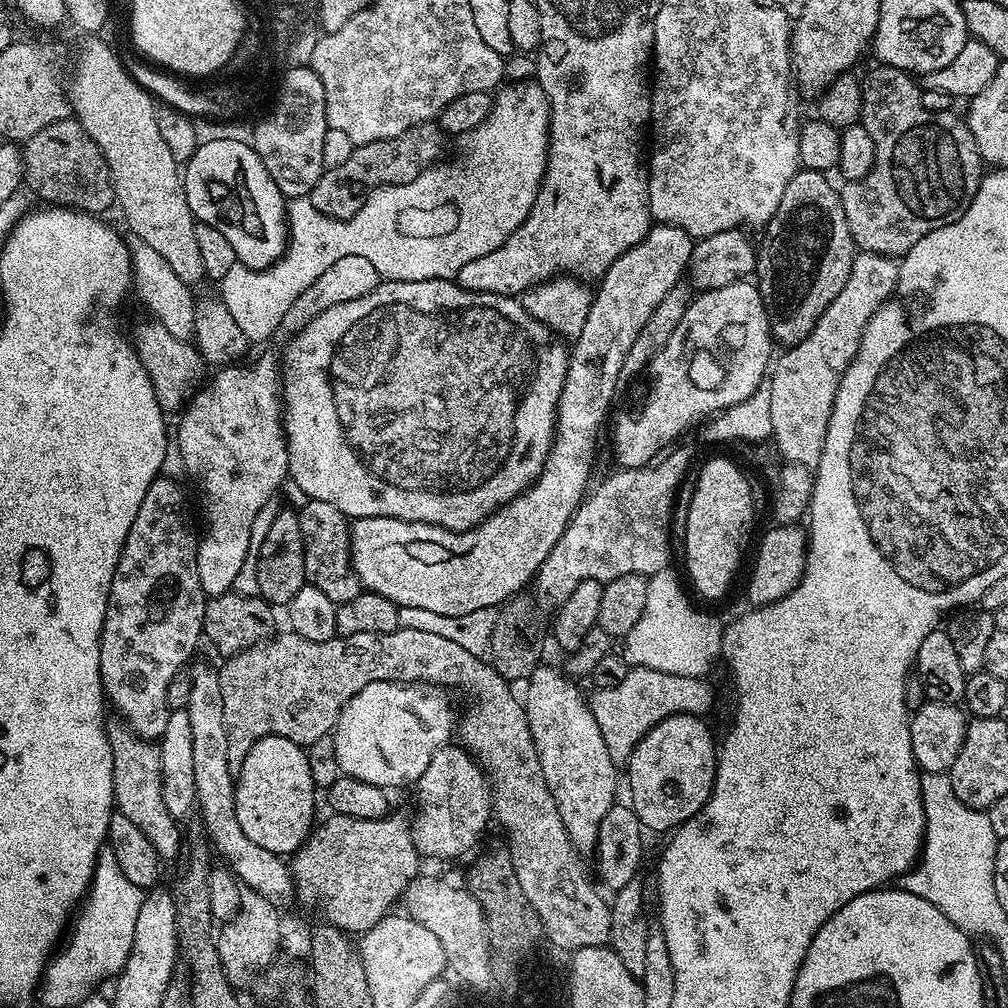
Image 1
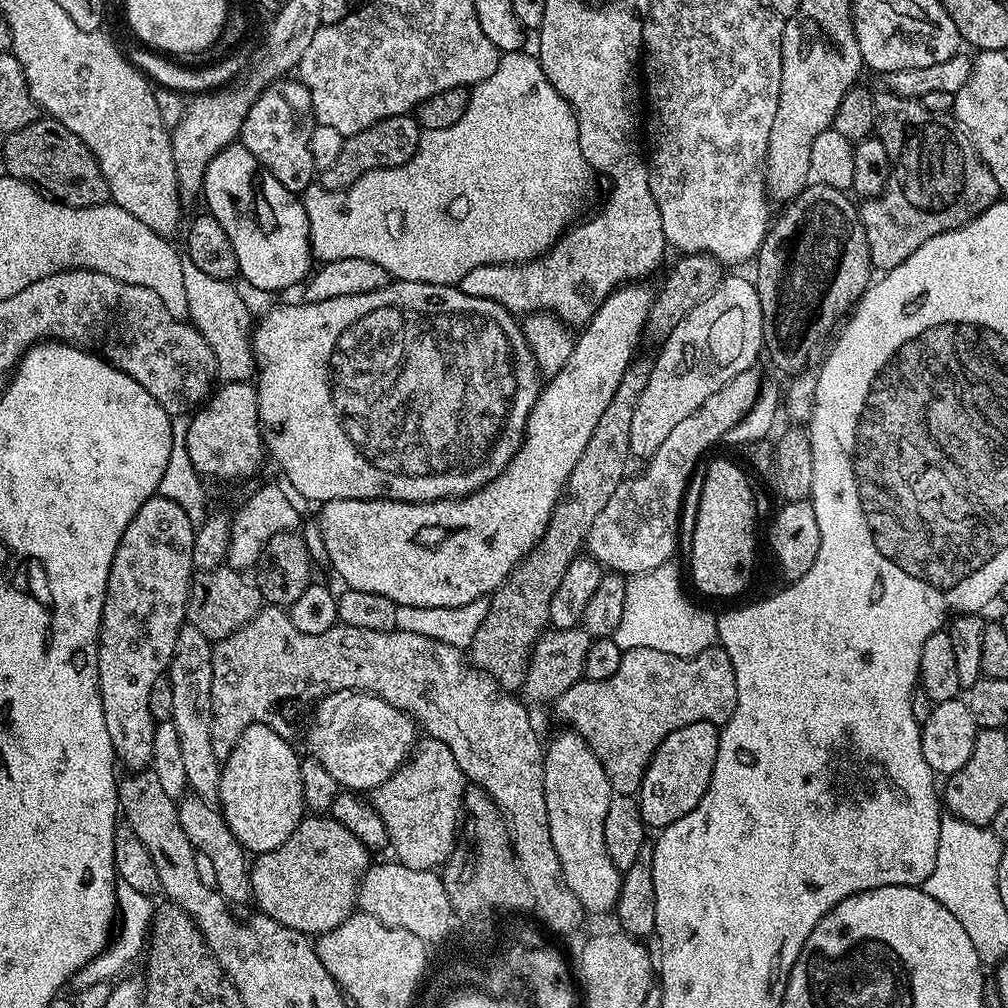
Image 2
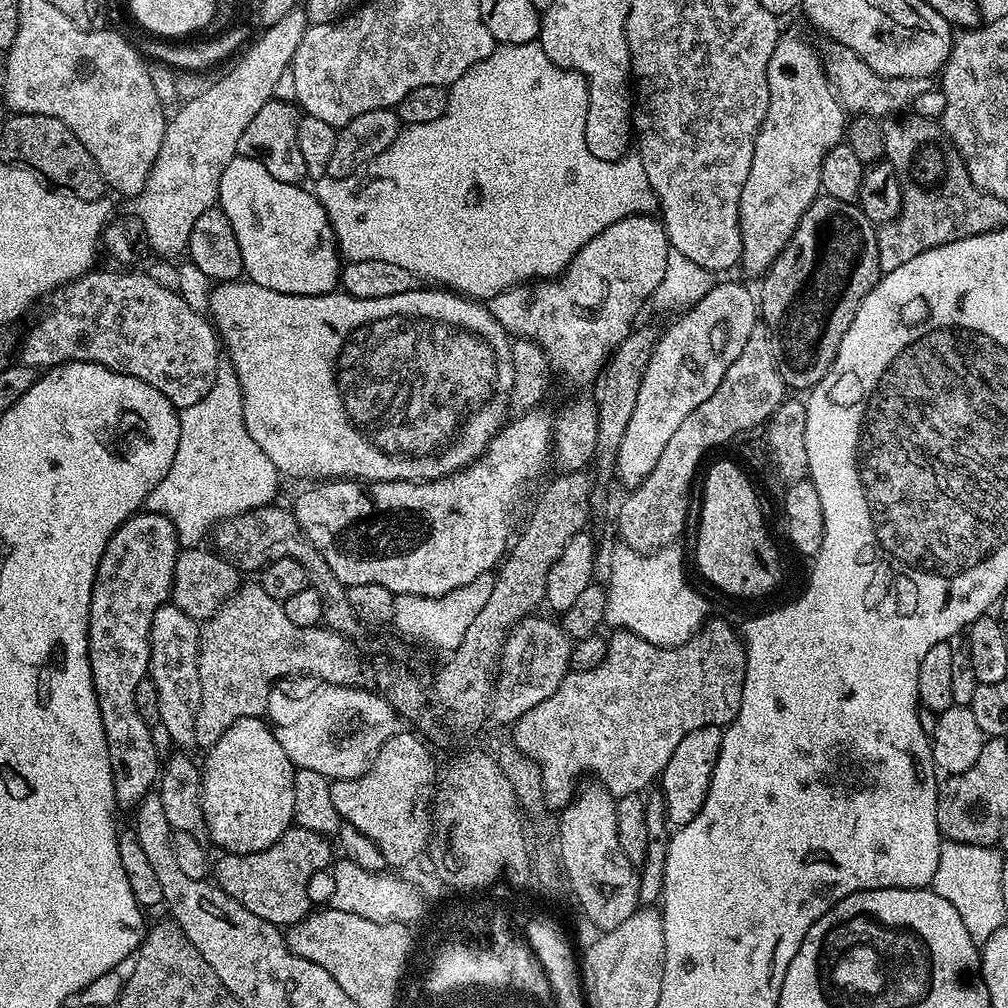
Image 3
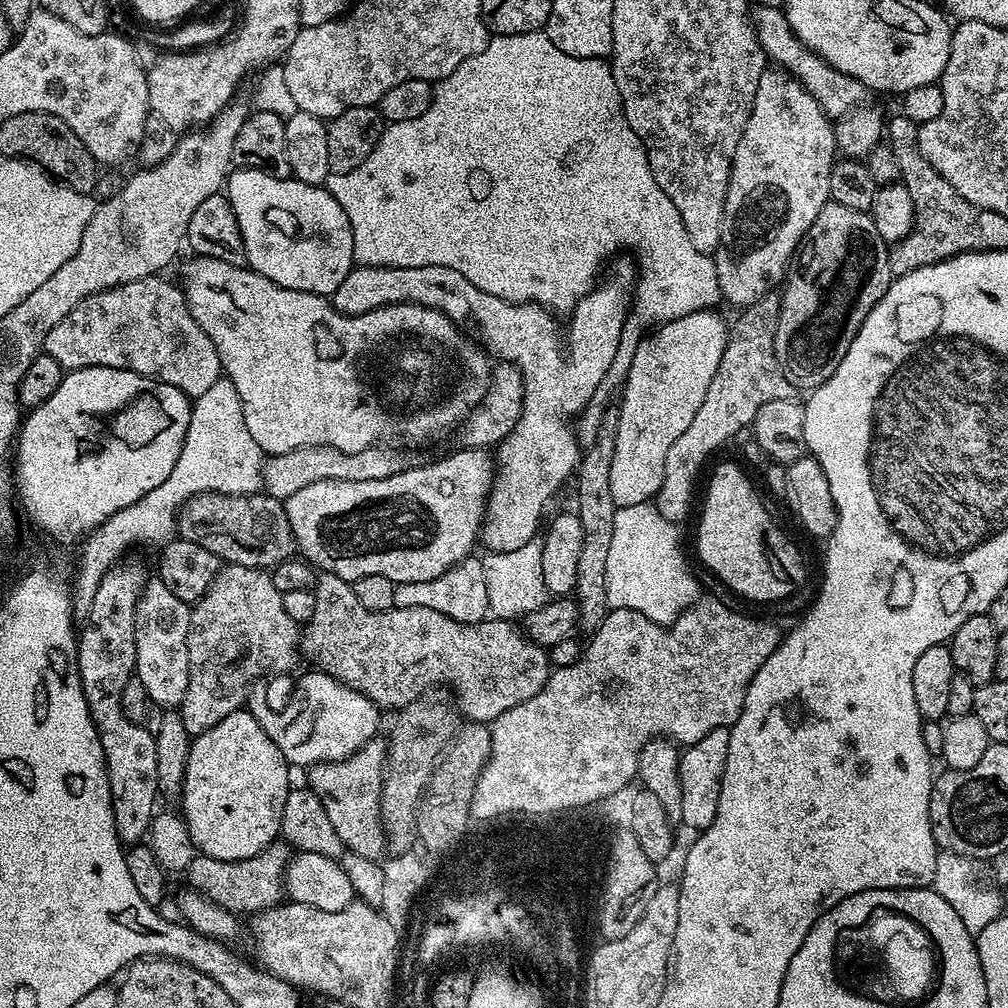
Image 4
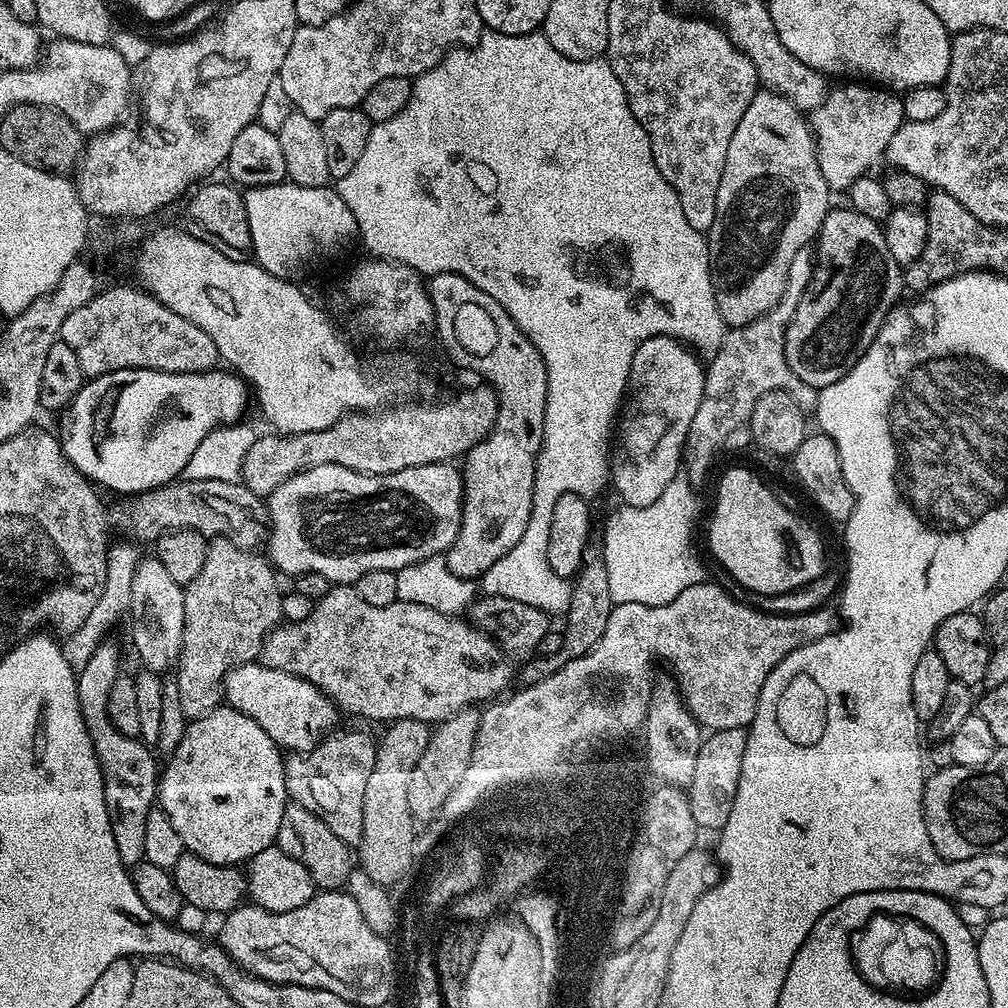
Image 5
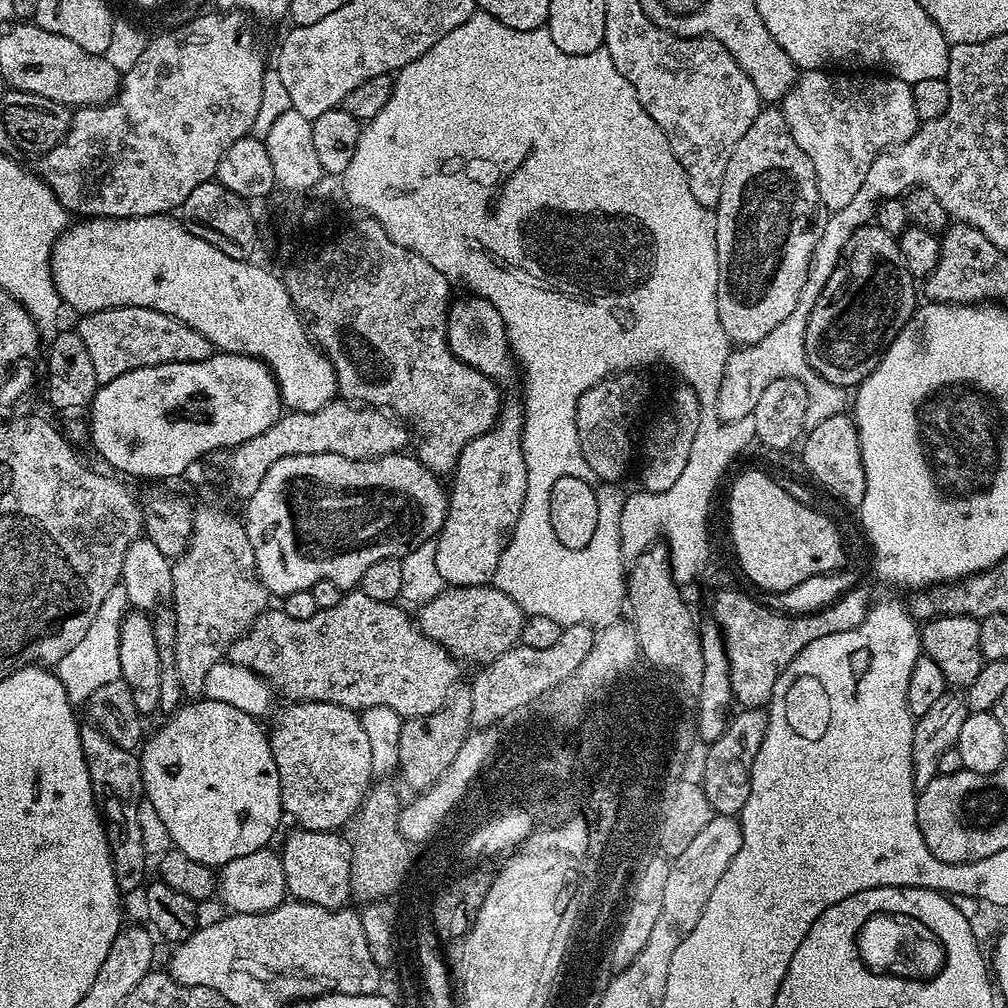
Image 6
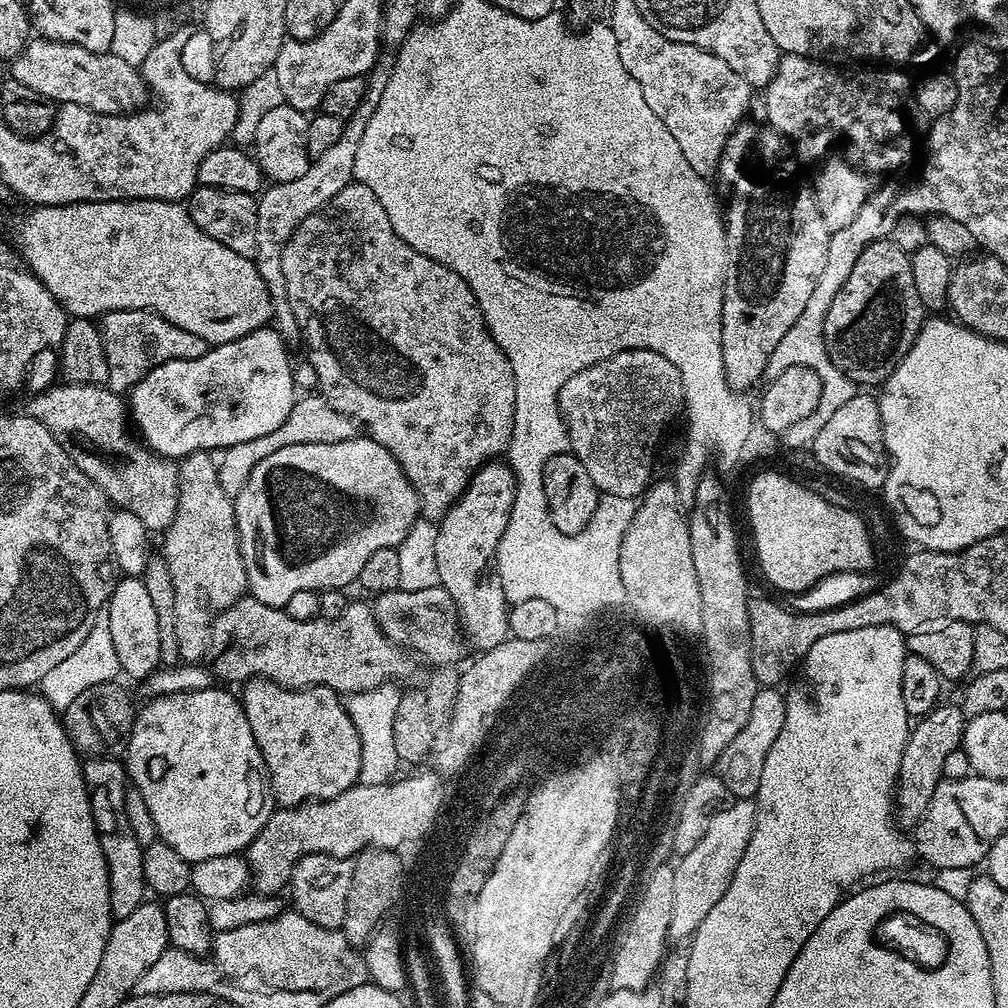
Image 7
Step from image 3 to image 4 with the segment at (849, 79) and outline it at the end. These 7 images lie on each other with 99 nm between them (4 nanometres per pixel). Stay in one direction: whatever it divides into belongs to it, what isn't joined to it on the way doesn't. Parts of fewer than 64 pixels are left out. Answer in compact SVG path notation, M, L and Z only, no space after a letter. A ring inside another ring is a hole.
M757 7L754 12L754 23L756 37L765 57L775 67L790 73L816 99L818 106L822 106L822 110L829 118L839 118L847 112L853 112L855 108L861 107L867 101L864 99L870 96L869 89L865 88L862 82L842 74L842 70L834 70L834 66L830 66L830 62L826 62L818 54L814 54L814 50L806 47L796 37L790 22L779 7Z

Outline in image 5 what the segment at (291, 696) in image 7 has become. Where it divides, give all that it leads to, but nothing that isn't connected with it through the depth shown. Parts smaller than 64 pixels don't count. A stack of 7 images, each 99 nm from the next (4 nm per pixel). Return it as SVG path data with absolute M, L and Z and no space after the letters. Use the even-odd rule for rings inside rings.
M340 731L325 736L308 752L289 755L284 761L284 777L291 803L306 806L344 844L356 846L362 838L362 794L366 794L366 782L374 766L377 741L364 732Z

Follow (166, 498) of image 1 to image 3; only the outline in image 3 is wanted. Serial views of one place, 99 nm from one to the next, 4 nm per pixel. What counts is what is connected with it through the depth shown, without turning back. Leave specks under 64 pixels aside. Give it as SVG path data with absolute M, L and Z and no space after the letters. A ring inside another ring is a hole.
M141 510L136 515L131 516L125 524L120 525L120 529L106 542L106 550L98 562L96 571L96 581L94 590L90 598L90 614L88 615L88 657L90 658L90 674L94 682L94 694L98 698L98 710L102 714L102 730L106 734L106 746L110 750L110 770L114 778L114 794L116 795L117 805L121 809L128 808L134 810L157 787L160 770L162 767L162 758L158 750L154 750L152 741L152 728L146 722L142 722L142 714L138 714L138 706L134 704L134 694L138 691L138 682L142 682L148 676L148 663L150 662L150 630L152 629L152 619L154 614L163 604L169 603L172 595L172 583L174 582L174 562L182 550L182 537L176 532L174 522L168 516L163 516L157 512Z

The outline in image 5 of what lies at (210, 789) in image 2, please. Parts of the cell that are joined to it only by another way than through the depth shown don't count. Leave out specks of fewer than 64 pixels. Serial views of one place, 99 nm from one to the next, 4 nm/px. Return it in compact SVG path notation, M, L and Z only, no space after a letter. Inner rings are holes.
M148 558L137 563L134 582L130 582L128 612L130 617L132 616L132 644L144 663L143 667L157 674L171 673L177 667L182 650L184 588L178 582L174 582L174 578L170 578L162 562Z

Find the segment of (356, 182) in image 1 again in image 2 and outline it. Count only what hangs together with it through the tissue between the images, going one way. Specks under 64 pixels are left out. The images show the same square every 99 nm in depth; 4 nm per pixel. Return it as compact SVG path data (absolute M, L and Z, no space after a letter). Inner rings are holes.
M412 114L379 120L377 124L372 124L366 130L345 139L335 162L326 171L319 173L318 183L328 192L343 192L370 170L397 168L410 162L410 158L418 150L421 131L420 123Z

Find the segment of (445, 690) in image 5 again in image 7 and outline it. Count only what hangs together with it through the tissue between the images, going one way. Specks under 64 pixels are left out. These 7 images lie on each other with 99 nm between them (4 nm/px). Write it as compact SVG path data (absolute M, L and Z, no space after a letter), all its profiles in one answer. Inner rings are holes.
M251 594L241 596L238 602L231 604L224 612L214 618L210 629L207 655L212 656L210 671L217 681L240 680L247 682L253 678L273 680L283 688L313 688L326 686L341 694L365 692L383 684L400 682L403 676L412 672L413 657L399 648L394 642L382 634L378 622L374 618L371 607L367 603L350 602L338 618L326 620L299 620L290 618L283 608L266 606L266 602L258 602Z

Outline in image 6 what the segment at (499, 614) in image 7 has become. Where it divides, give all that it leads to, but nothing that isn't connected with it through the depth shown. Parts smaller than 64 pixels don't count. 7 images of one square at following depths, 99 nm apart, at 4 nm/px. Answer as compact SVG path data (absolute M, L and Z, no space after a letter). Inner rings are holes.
M505 399L500 405L500 417L496 419L496 425L465 446L456 463L456 469L450 474L452 488L450 484L447 489L448 509L442 530L435 537L434 554L434 562L438 562L438 574L442 574L445 585L461 588L493 583L502 550L512 536L518 514L522 514L522 502L526 498L526 458L522 454L520 437L523 425L524 410L521 401Z

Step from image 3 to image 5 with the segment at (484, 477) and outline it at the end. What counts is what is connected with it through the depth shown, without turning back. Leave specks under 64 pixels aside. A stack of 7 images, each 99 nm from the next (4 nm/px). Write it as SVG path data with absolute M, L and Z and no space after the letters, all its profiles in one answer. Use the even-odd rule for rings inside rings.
M452 462L410 466L406 470L398 470L394 474L362 474L350 470L346 466L327 464L326 466L314 466L310 470L302 470L290 478L286 478L286 482L282 482L282 486L278 486L278 490L274 490L266 497L266 503L268 505L268 523L270 525L266 541L266 549L268 548L266 556L274 565L277 573L283 574L285 572L289 578L295 578L313 572L314 574L322 574L322 578L326 578L333 585L352 586L355 585L358 578L362 578L362 574L366 574L366 570L390 570L397 573L400 569L416 564L420 560L447 553L448 548L458 534L462 522L464 477L461 469Z

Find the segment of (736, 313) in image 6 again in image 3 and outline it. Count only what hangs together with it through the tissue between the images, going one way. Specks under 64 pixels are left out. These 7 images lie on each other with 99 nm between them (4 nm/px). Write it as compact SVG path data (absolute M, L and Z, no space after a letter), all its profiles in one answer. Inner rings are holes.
M788 31L780 35L774 46L774 54L770 54L770 66L766 66L766 78L770 98L766 106L766 116L762 118L762 126L756 135L754 156L750 158L750 174L746 174L738 206L742 238L738 264L741 269L744 267L750 275L757 275L756 277L767 272L774 258L794 234L802 214L806 214L806 210L816 201L816 197L821 195L822 158L846 136L846 113L837 102L834 90L828 85L828 75L824 73L821 53L815 52L802 37Z

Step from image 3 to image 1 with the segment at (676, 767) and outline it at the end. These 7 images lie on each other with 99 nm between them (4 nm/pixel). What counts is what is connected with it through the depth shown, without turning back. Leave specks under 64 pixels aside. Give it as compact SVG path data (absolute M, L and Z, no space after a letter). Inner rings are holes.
M678 714L666 718L648 731L632 752L632 757L628 759L626 771L628 771L628 792L632 795L630 803L638 814L641 825L649 833L650 831L671 833L692 816L697 816L710 798L716 781L718 740L712 737L706 721L707 719L690 714Z

